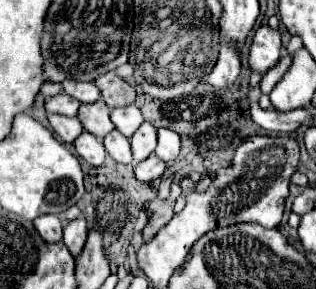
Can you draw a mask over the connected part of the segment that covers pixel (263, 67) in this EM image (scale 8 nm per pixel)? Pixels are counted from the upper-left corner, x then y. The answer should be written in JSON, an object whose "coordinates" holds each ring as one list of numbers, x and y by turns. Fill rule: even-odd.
{"coordinates":[[262,25,256,33,254,33,254,41,250,45,250,67,252,71,258,73,266,73,278,59,282,53,282,41,280,41,280,33,268,25]]}

